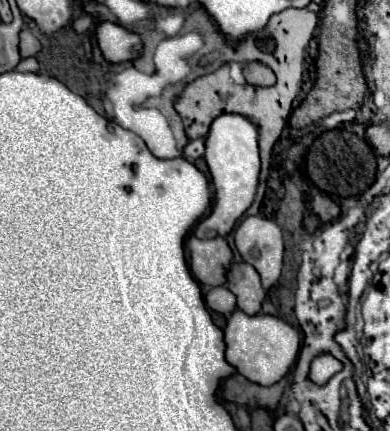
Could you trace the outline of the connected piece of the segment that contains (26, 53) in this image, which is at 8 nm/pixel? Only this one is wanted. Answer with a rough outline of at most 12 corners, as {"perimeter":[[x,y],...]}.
{"perimeter":[[29,28],[21,30],[21,58],[41,52],[39,40]]}

